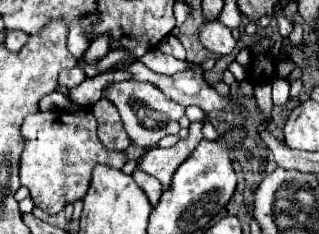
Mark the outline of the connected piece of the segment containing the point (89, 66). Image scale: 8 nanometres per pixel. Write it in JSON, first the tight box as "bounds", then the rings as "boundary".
{"bounds":[77,57,103,77],"boundary":[[[79,57],[77,59],[77,65],[83,69],[83,73],[87,73],[87,77],[95,77],[95,75],[99,75],[99,73],[103,73],[101,69],[97,69],[97,63],[99,63],[99,59],[101,57],[97,57],[97,59],[93,59],[93,61],[85,61],[85,57]]]}

